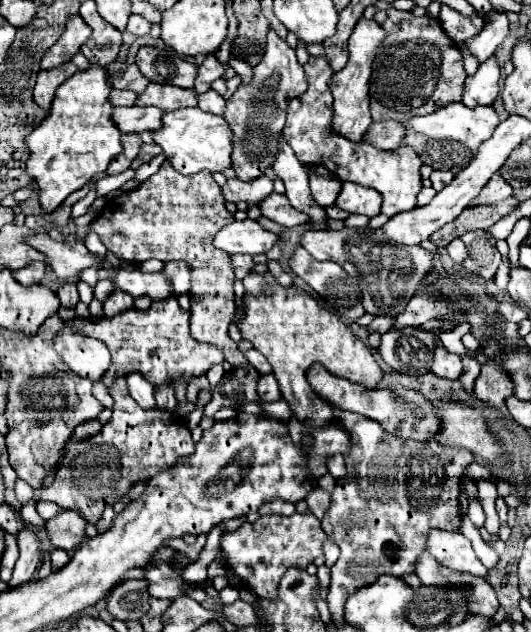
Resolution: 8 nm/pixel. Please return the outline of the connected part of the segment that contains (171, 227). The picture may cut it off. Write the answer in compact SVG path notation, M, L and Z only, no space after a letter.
M165 160L157 174L147 178L134 190L113 196L105 204L101 214L95 218L91 228L99 234L101 242L107 246L107 250L111 250L119 260L127 260L133 264L139 264L149 258L157 258L163 262L167 262L167 260L189 262L189 266L191 266L191 290L189 290L189 296L191 296L191 336L199 342L207 342L207 344L217 346L225 354L225 360L231 366L245 366L247 358L243 356L243 352L237 348L237 344L227 334L227 328L235 316L235 292L233 292L235 272L233 272L231 256L213 246L213 236L223 226L231 224L233 220L235 218L225 208L225 198L221 196L221 188L213 180L211 172L197 172L193 176L183 176L175 168L171 168L171 164Z

